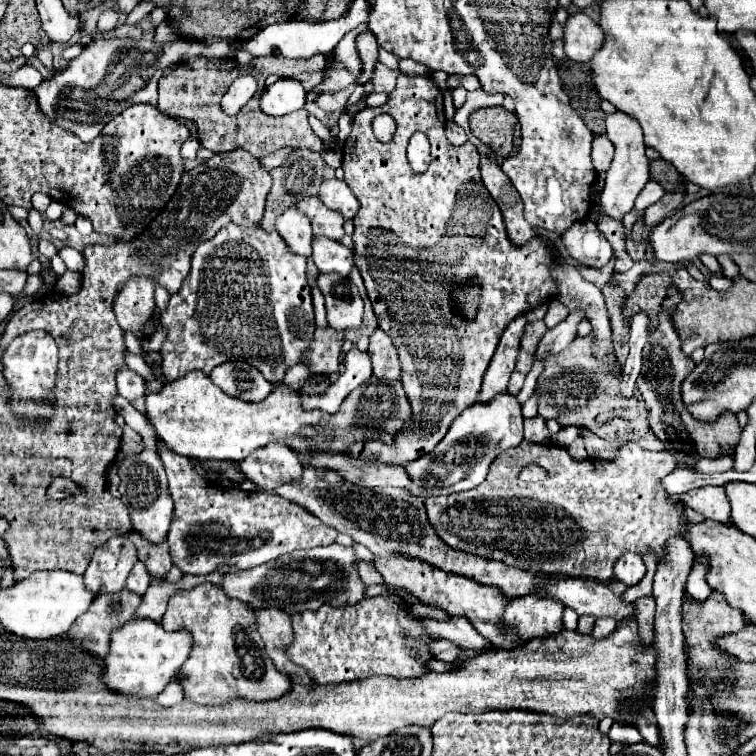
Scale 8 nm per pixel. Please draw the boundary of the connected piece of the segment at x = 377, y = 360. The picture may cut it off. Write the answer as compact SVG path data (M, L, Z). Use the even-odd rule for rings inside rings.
M378 329L378 337L370 337L368 355L372 359L376 377L386 381L400 379L400 363L398 363L396 347L392 345L390 337L382 329Z

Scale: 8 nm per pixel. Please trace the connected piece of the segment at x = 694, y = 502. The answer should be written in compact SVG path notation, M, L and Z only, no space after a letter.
M700 487L700 489L690 489L688 493L682 493L680 499L704 515L704 519L716 521L716 523L728 523L730 521L730 503L724 495L722 487Z

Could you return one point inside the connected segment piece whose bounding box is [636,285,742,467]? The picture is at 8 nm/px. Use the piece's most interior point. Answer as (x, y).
(664, 366)

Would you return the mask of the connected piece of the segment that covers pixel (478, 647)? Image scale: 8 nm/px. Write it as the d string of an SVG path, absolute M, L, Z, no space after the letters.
M426 617L424 625L432 639L452 639L470 653L484 653L492 649L492 643L476 631L476 627L470 623L468 617L452 617L444 623Z

